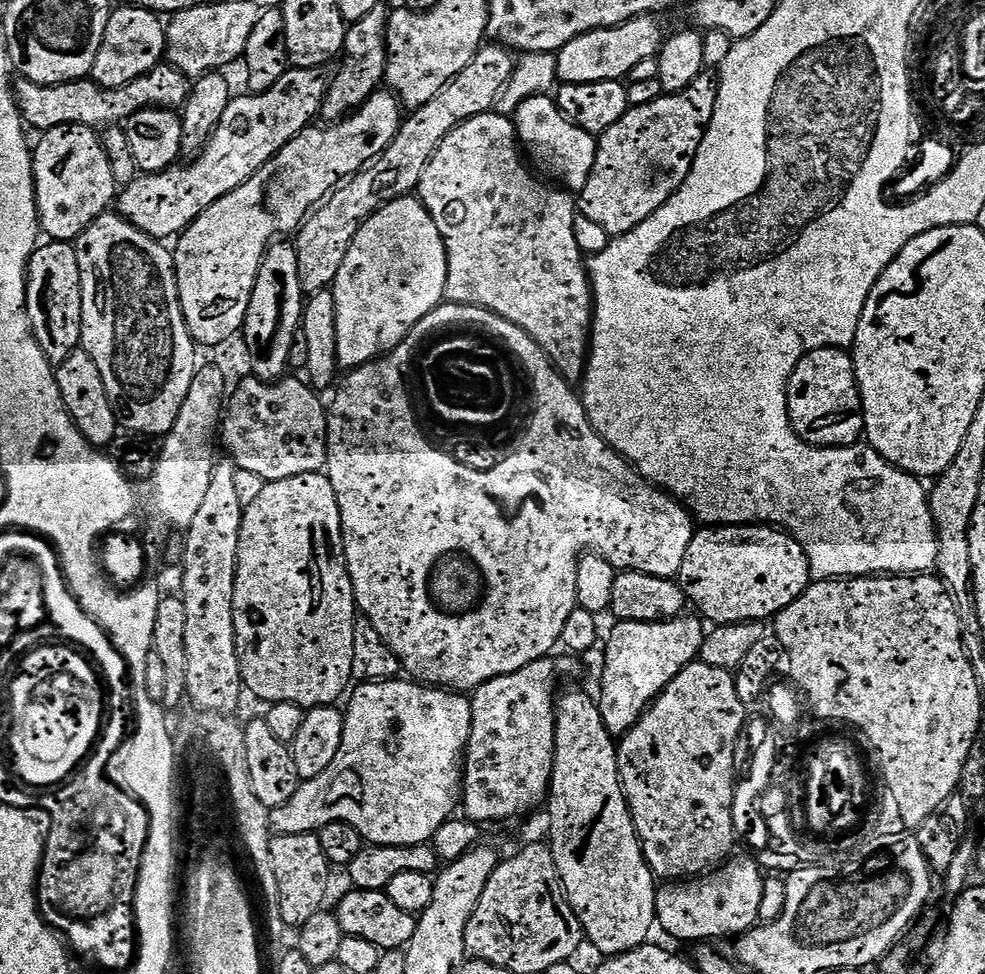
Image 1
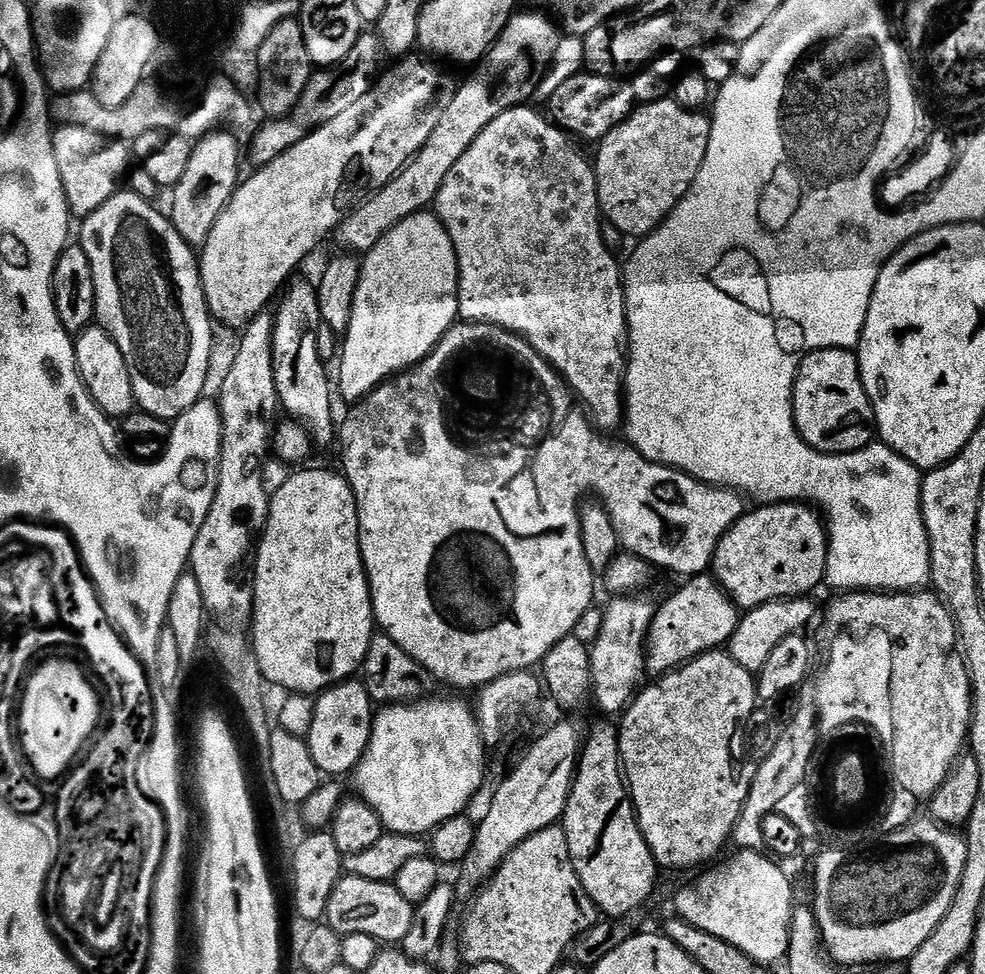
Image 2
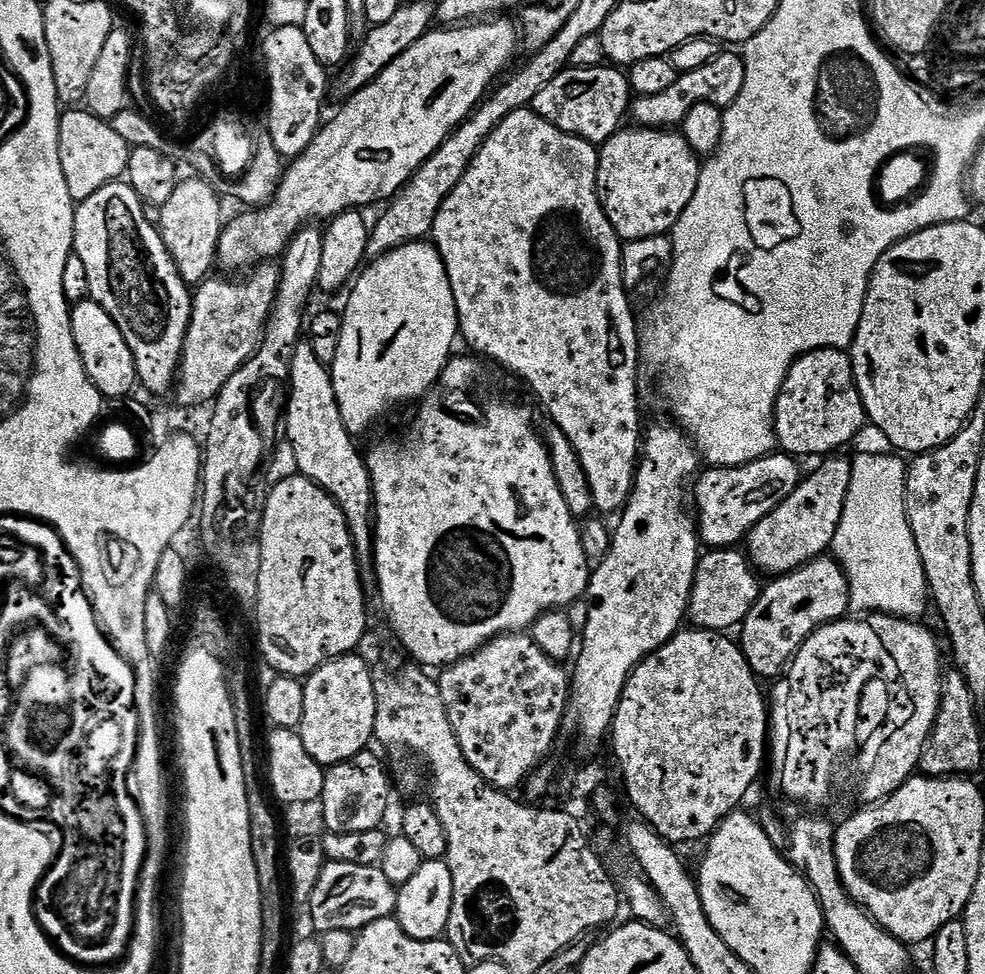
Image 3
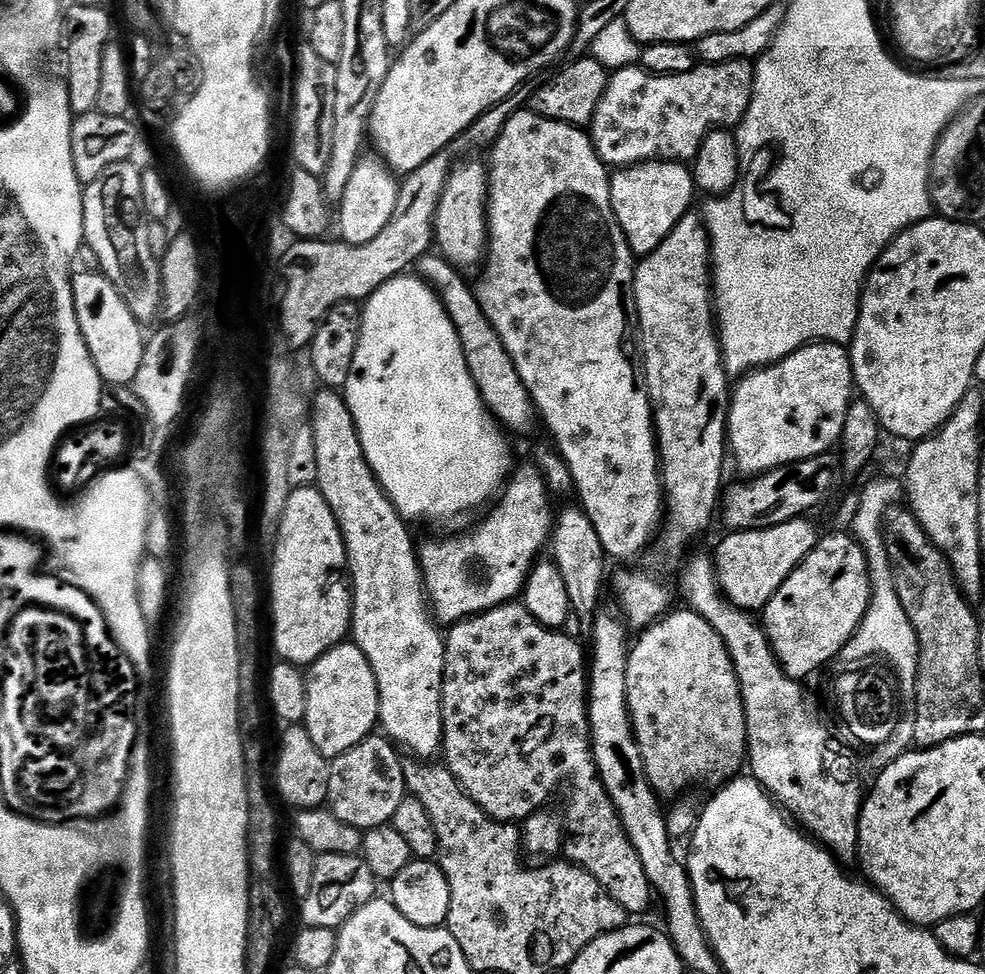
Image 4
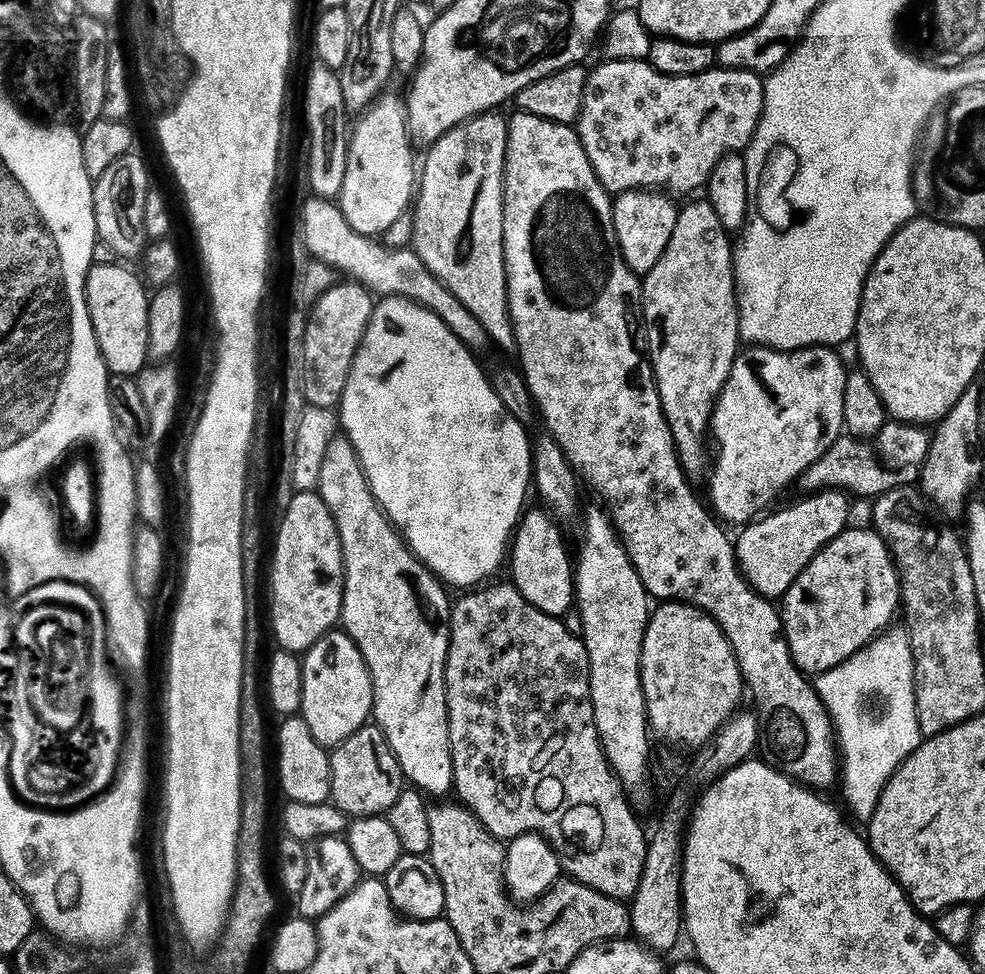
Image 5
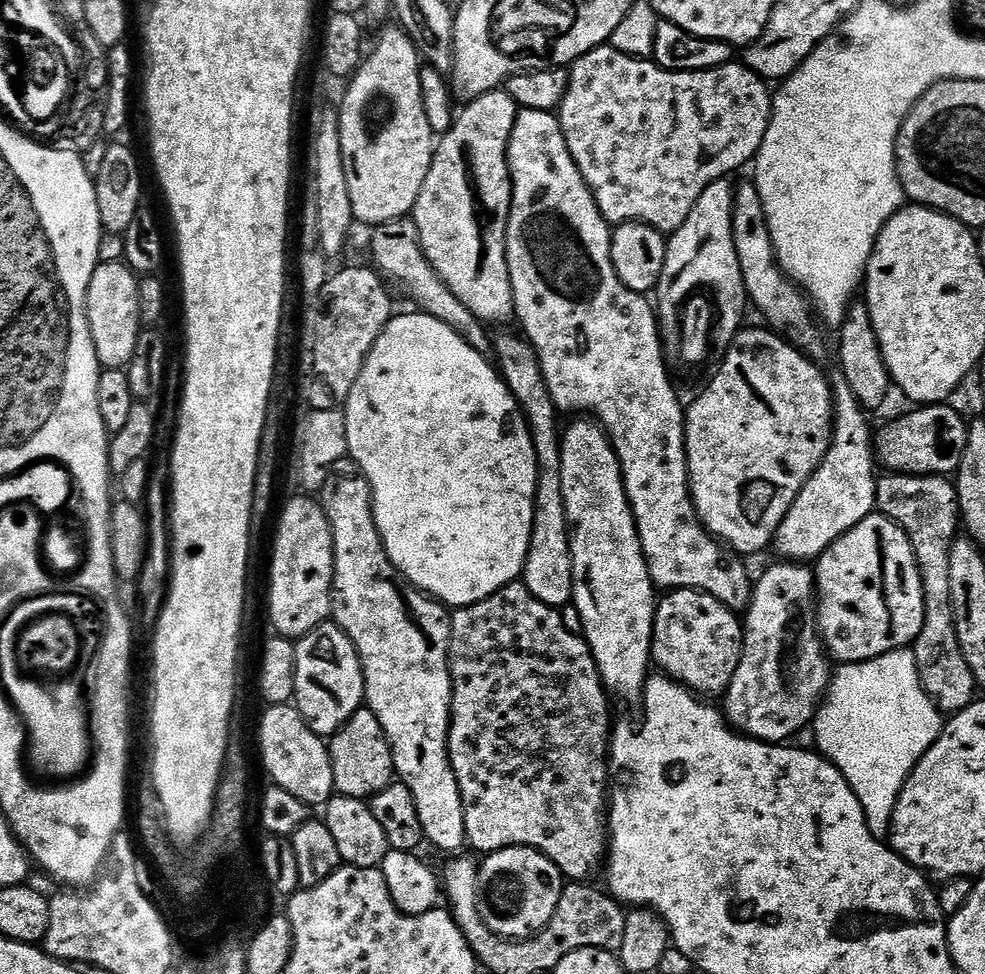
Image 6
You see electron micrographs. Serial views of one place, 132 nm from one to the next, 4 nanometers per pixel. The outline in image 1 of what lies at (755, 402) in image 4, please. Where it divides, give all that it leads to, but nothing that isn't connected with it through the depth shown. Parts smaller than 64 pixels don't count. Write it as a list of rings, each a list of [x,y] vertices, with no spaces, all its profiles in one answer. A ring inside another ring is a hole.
[[[819,348],[807,352],[788,379],[788,417],[792,429],[808,444],[822,448],[842,448],[857,443],[862,436],[862,405],[860,387],[856,385],[856,372],[852,369],[852,357],[842,348]]]

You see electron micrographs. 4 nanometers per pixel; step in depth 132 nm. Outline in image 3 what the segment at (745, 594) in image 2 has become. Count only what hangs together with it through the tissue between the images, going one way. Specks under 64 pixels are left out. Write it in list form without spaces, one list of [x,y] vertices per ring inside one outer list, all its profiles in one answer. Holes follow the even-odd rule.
[[[832,454],[821,464],[824,465],[813,476],[805,475],[801,479],[794,494],[790,494],[778,510],[766,514],[766,518],[749,530],[746,555],[752,561],[752,567],[761,573],[769,572],[772,578],[786,576],[811,560],[821,559],[831,549],[842,518],[846,494],[850,490],[852,462],[847,455]]]

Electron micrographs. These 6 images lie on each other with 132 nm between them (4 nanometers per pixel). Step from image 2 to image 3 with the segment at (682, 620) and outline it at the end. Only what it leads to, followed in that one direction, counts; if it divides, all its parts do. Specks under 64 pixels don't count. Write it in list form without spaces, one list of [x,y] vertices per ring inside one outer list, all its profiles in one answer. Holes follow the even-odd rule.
[[[717,547],[715,550],[705,551],[696,564],[696,577],[688,599],[687,615],[696,623],[693,625],[697,629],[721,634],[727,633],[727,628],[739,629],[746,614],[750,614],[756,604],[762,591],[759,580],[761,577],[757,569],[752,567],[752,561],[747,555],[743,551],[736,551],[735,547]]]

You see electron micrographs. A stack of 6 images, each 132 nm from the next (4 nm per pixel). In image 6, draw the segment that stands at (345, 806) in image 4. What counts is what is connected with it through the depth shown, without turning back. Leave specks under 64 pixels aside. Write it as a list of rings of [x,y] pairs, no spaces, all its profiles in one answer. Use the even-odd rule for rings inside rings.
[[[360,707],[351,720],[331,737],[330,751],[336,792],[339,795],[368,802],[394,783],[396,767],[392,761],[392,747],[388,745],[388,736],[378,718],[368,707]]]

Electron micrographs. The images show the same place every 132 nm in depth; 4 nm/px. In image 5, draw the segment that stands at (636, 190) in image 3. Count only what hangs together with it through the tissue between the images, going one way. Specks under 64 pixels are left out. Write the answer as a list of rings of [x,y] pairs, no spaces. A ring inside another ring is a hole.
[[[648,190],[626,192],[615,199],[612,221],[616,227],[616,242],[629,270],[641,278],[658,266],[662,254],[666,254],[666,246],[670,246],[678,215],[677,205],[671,202],[671,199]]]

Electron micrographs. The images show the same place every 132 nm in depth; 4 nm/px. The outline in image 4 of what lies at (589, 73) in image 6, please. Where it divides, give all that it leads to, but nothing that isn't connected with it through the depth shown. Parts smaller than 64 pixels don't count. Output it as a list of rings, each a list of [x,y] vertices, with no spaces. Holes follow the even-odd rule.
[[[731,60],[725,64],[704,64],[703,66],[691,68],[686,74],[678,74],[677,76],[653,76],[651,72],[647,72],[642,66],[620,68],[609,75],[608,85],[602,94],[602,102],[598,102],[598,110],[594,110],[594,118],[590,125],[592,144],[596,147],[596,152],[605,165],[611,166],[616,170],[629,164],[643,164],[645,160],[695,161],[702,142],[708,137],[710,132],[731,129],[733,126],[739,125],[740,121],[743,120],[746,110],[752,101],[752,83],[755,77],[756,73],[753,65],[746,60]]]

